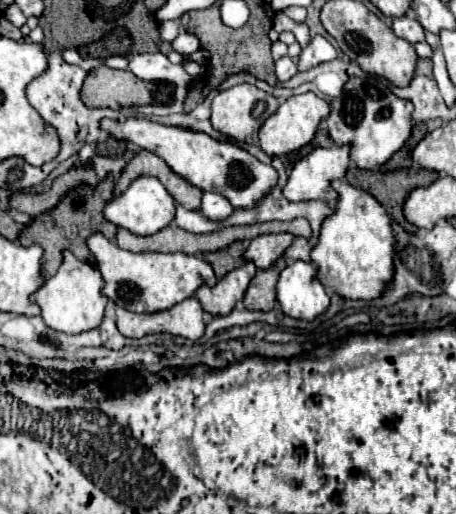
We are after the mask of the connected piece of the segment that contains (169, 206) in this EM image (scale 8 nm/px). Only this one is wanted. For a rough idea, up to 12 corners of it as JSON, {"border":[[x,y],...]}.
{"border":[[138,177],[104,209],[110,223],[154,235],[176,215],[156,177]]}

